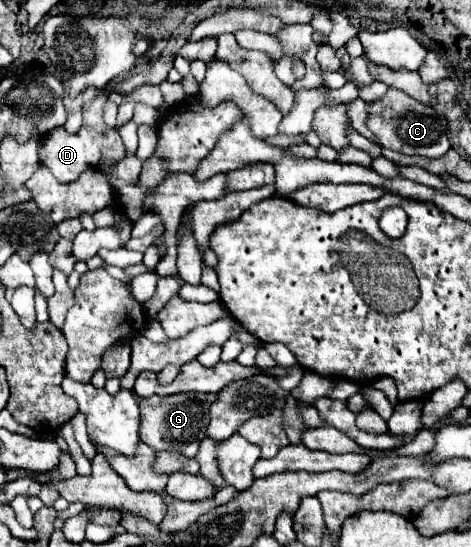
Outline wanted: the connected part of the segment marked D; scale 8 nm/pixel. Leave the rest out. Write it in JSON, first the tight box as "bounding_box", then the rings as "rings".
{"bounding_box":[40,95,126,183],"rings":[[[99,95],[90,100],[83,108],[82,129],[76,135],[70,135],[64,131],[64,127],[56,127],[54,131],[50,131],[42,143],[40,143],[40,163],[44,167],[48,167],[52,171],[52,175],[60,181],[60,183],[72,183],[80,177],[82,171],[96,167],[102,159],[108,161],[120,161],[126,155],[122,137],[118,135],[116,129],[106,127],[103,120],[103,107],[107,101],[107,95]]]}

